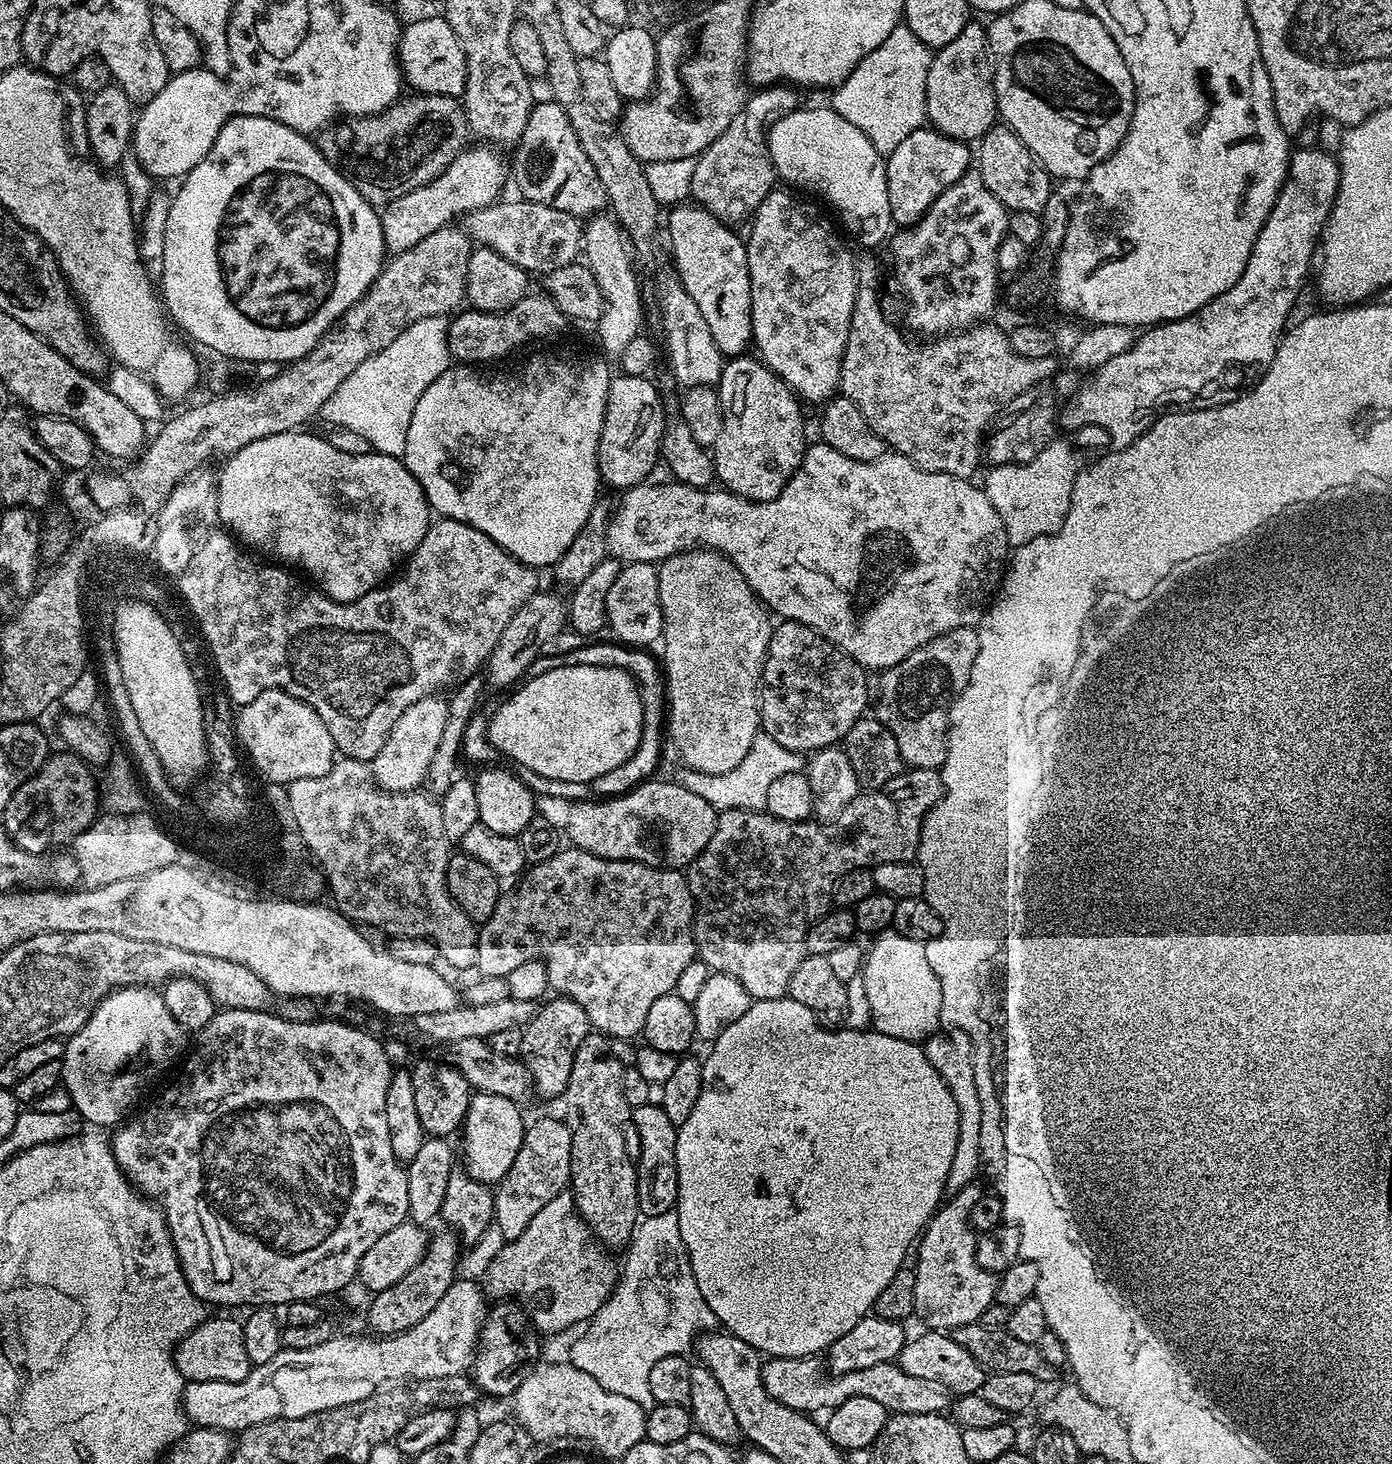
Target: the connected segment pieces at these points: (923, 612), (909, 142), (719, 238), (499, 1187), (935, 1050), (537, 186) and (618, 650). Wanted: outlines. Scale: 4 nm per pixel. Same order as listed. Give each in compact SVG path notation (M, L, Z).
M815 443L807 445L800 469L788 479L786 486L773 500L747 500L727 490L721 491L721 496L712 500L711 491L691 488L690 485L677 482L635 484L621 495L624 497L621 498L620 505L615 505L612 519L608 521L608 556L625 565L648 563L656 566L679 552L690 552L699 548L721 552L740 571L742 578L746 578L750 590L765 609L773 613L776 611L780 618L806 626L825 640L834 642L837 648L857 660L865 670L893 668L898 666L898 662L907 660L910 654L914 654L914 650L926 646L926 642L930 642L935 636L941 636L955 628L975 628L984 618L984 613L1001 583L1006 561L1010 556L1009 540L1002 518L991 504L984 488L975 488L971 479L962 476L924 472L899 454L885 454L877 460L858 462L854 458L846 458L846 454L838 454L838 450L828 444Z
M928 126L914 130L910 134L910 138L898 142L898 150L891 152L886 160L888 197L890 198L890 214L893 225L911 226L916 224L926 214L928 207L950 186L954 186L954 182L958 182L958 178L962 178L964 172L969 171L970 164L960 153L954 152L954 148L956 148L956 142L952 138L944 136Z
M684 202L673 207L667 213L668 240L672 243L674 267L680 275L682 286L690 298L694 298L694 306L702 310L702 318L706 318L706 326L710 326L710 334L714 334L714 342L721 356L735 358L749 351L752 341L751 330L751 288L750 270L747 266L747 250L745 241L736 237L731 227L714 217L704 207L692 202Z
M544 1116L541 1120L536 1120L527 1125L524 1129L524 1141L521 1149L518 1150L517 1157L514 1158L513 1165L510 1166L509 1172L505 1174L499 1183L495 1185L494 1195L492 1197L492 1215L494 1217L494 1228L504 1235L505 1241L518 1238L526 1226L534 1219L534 1214L550 1202L558 1193L565 1191L570 1184L570 1130L564 1124L563 1119L556 1118L551 1120L550 1117Z
M953 1031L951 1034L939 1032L928 1037L922 1047L930 1065L937 1070L941 1079L947 1084L948 1092L954 1096L956 1108L959 1110L958 1145L955 1146L953 1161L947 1172L945 1184L945 1189L953 1193L973 1183L979 1177L982 1168L980 1163L981 1108L977 1096L979 1089L974 1086L972 1054L967 1045L967 1037L958 1031Z
M555 102L548 104L537 103L532 109L530 118L526 122L526 130L522 130L519 140L514 145L512 160L510 156L510 180L521 197L530 202L538 202L545 206L552 206L565 211L577 218L588 218L593 214L605 211L608 195L594 170L590 166L590 158L586 158L586 150L578 142L578 134L574 134L574 126L570 126L570 118L562 110L562 106Z
M588 642L585 648L572 648L569 652L560 652L557 656L548 656L549 654L541 654L531 666L528 667L528 676L537 676L538 674L546 674L546 670L558 670L562 666L606 666L607 668L625 668L628 673L636 680L636 685L640 690L642 698L642 718L644 725L642 726L642 738L638 742L638 746L634 750L634 754L620 768L618 773L611 772L606 774L598 782L600 788L599 795L604 798L611 798L617 795L616 779L620 779L621 793L630 792L637 788L639 784L644 783L653 775L652 772L656 768L656 763L660 760L660 751L663 750L664 744L666 748L666 709L668 707L668 690L662 664L659 659L656 660L651 656L648 650L643 647L629 647L626 644L609 642L610 644L592 644L596 642Z

